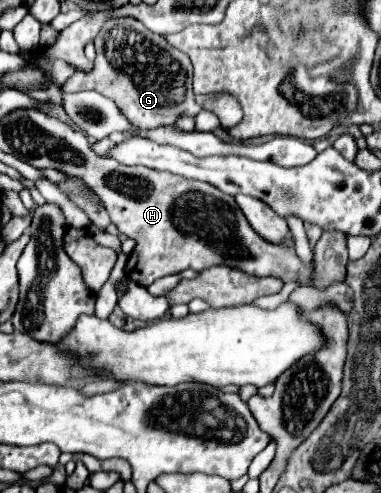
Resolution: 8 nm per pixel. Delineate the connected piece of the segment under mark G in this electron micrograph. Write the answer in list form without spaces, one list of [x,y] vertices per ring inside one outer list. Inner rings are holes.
[[[134,18],[106,20],[96,40],[94,70],[90,74],[76,72],[64,84],[66,92],[96,90],[114,100],[118,110],[134,128],[154,130],[170,126],[178,116],[196,116],[202,106],[196,104],[192,92],[192,62],[188,56],[168,44],[160,34],[150,32]]]

